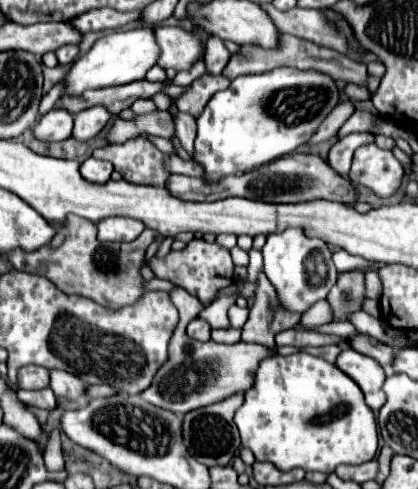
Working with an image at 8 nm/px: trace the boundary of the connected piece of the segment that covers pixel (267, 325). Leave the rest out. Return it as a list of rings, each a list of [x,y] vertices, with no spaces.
[[[260,273],[250,317],[242,327],[242,339],[246,343],[264,345],[266,349],[272,351],[276,349],[274,343],[276,333],[292,329],[296,323],[300,323],[300,319],[302,319],[300,313],[292,313],[284,309],[284,305],[280,305],[274,285],[266,279],[264,273]]]

